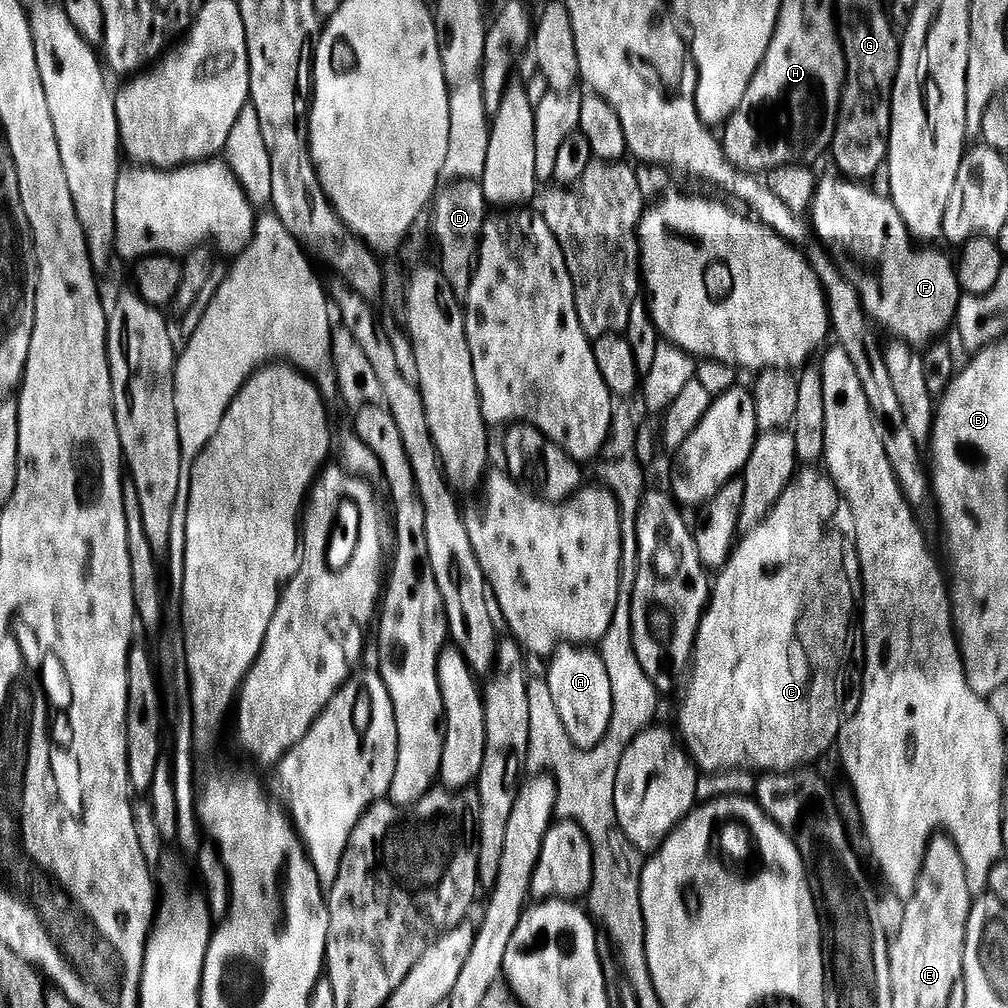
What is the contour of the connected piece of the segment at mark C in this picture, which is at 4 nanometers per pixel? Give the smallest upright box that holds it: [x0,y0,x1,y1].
[677,466,861,774]

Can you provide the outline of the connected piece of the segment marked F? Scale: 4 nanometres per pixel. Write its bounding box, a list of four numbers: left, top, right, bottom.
[810,176,962,348]

